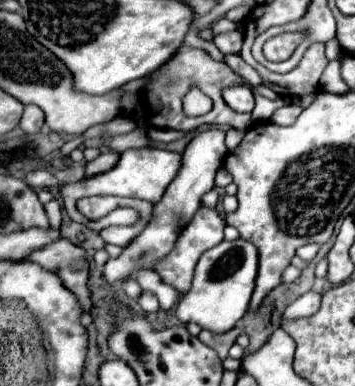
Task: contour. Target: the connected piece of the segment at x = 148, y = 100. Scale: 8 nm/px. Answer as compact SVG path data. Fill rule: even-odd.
M181 48L163 68L153 72L153 82L147 86L145 92L145 118L155 128L173 128L173 130L195 130L209 124L229 124L237 130L247 130L251 126L251 114L233 112L225 100L221 98L221 90L227 86L241 84L241 76L237 76L227 64L215 62L205 50L199 48ZM191 86L197 86L203 94L213 100L211 112L203 116L185 116L183 112L183 96L189 92Z

